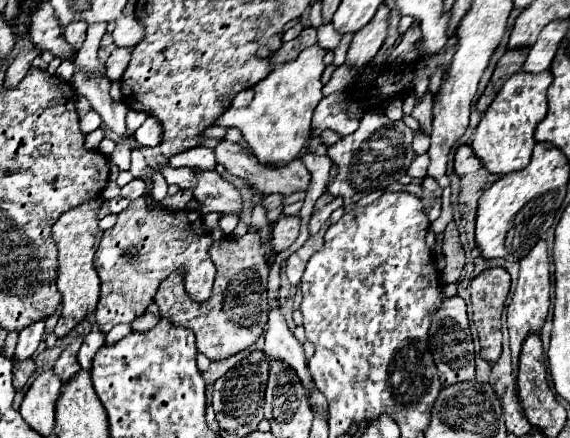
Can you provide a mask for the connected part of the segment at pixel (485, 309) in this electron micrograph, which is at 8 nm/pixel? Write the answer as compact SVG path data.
M491 268L471 282L473 324L481 342L481 358L495 364L501 356L501 314L511 288L503 268Z

